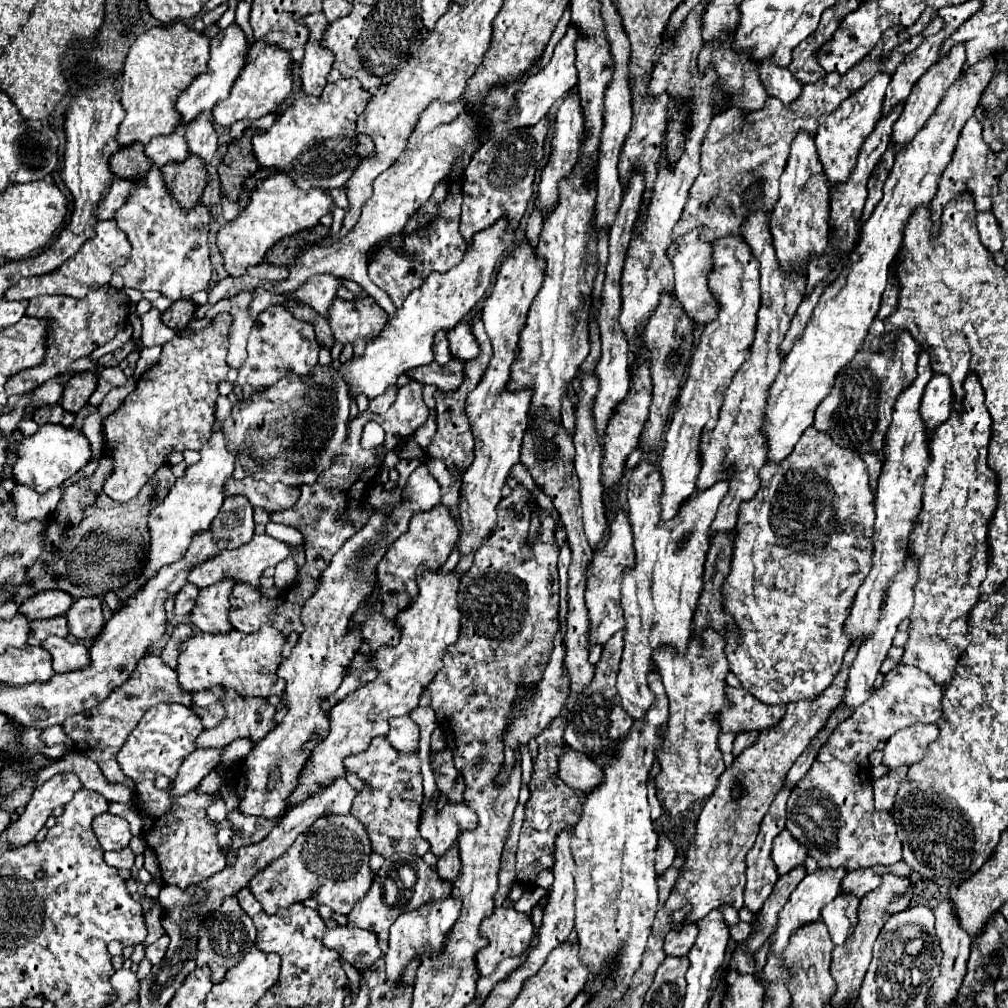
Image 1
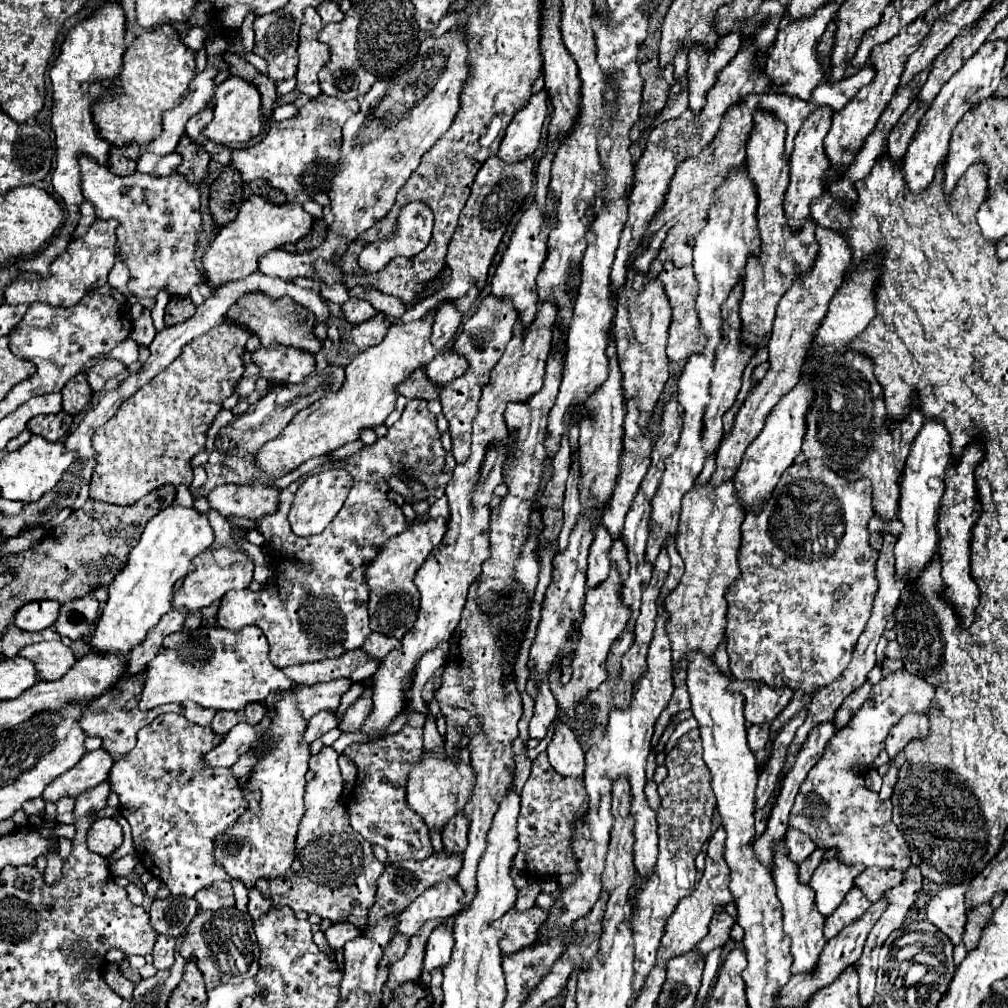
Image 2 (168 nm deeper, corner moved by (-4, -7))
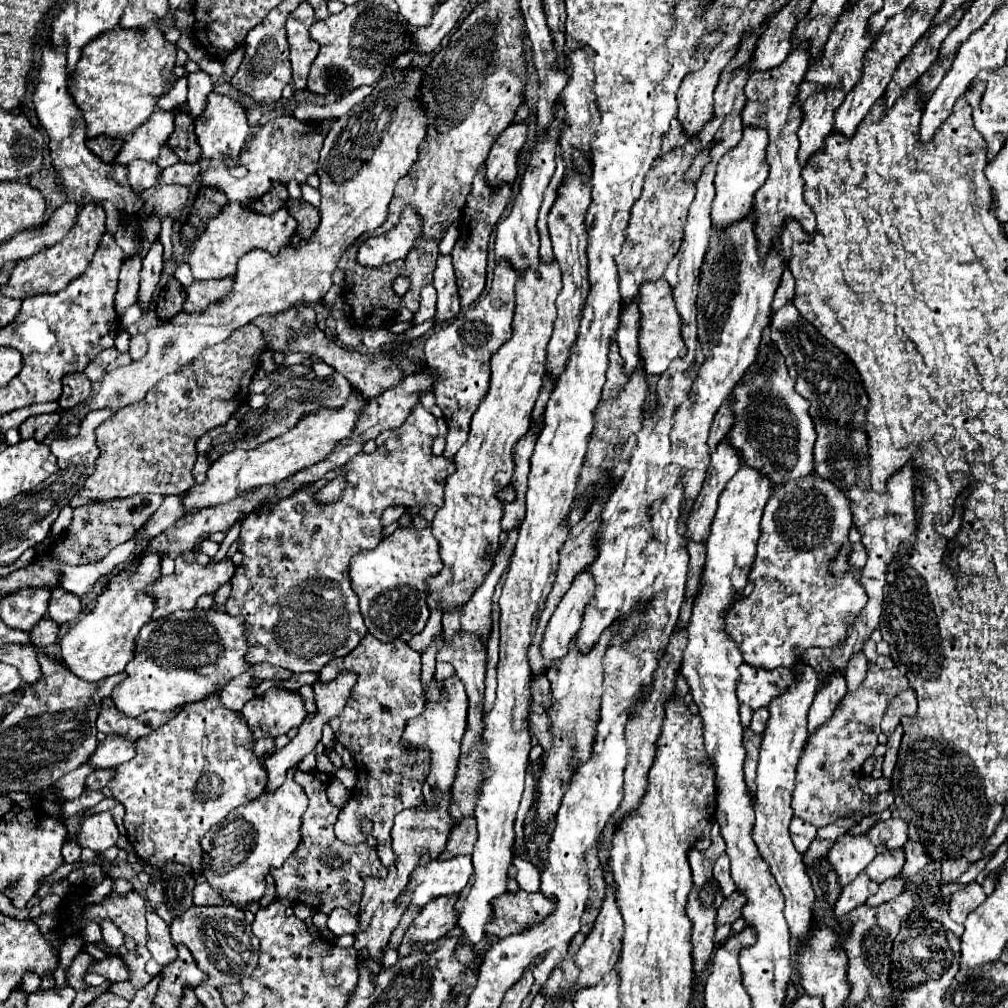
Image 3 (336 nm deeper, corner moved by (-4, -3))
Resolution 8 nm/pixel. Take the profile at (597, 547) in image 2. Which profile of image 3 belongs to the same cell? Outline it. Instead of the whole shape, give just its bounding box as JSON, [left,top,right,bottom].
[540,566,594,666]

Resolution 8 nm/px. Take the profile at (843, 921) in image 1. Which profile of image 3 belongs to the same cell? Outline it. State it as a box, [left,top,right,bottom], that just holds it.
[834,872,878,918]

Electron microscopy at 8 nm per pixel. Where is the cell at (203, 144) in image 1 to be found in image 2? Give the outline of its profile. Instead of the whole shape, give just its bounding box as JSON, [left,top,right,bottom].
[186,104,212,146]

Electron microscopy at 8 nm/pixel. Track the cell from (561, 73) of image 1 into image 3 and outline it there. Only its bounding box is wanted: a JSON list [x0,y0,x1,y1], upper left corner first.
[486,122,528,184]

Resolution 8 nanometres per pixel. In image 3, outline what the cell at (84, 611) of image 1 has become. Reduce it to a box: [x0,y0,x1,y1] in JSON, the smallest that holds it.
[48,590,82,624]

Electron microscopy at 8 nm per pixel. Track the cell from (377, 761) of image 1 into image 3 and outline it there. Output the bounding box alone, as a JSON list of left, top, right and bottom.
[320,634,430,866]

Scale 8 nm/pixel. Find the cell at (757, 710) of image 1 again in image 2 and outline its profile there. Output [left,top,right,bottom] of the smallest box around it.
[730,680,792,724]

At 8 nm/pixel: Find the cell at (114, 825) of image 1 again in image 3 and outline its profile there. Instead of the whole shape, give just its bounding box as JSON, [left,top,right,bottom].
[78,812,118,852]

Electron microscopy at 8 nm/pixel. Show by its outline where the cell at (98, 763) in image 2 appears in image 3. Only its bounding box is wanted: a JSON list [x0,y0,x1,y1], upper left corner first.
[86,736,134,768]

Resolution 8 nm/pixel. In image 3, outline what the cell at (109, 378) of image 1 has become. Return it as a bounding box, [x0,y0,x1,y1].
[86,348,118,382]

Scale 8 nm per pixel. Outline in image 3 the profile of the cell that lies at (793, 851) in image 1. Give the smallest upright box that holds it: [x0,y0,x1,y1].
[790,818,816,854]

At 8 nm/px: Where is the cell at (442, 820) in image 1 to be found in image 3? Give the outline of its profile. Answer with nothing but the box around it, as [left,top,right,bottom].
[402,676,468,792]

